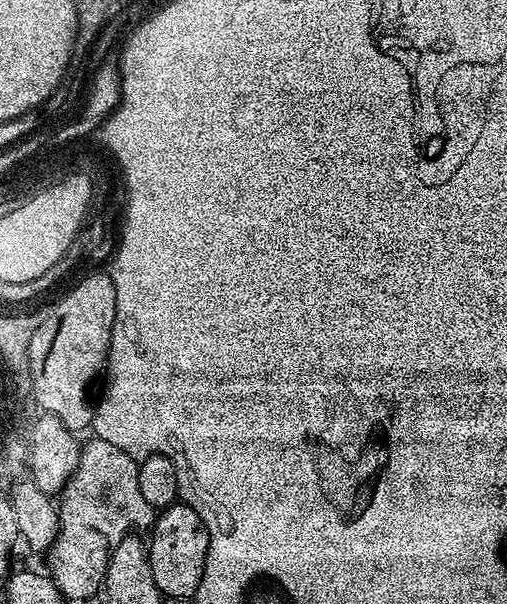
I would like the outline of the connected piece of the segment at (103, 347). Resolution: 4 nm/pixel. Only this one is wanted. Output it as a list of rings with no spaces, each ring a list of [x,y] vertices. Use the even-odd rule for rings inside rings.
[[[101,272],[101,273],[100,273],[100,274],[99,274],[99,275],[98,275],[98,277],[97,277],[97,278],[90,278],[90,279],[89,279],[89,280],[88,280],[88,282],[84,282],[84,285],[83,285],[83,286],[80,286],[80,290],[76,290],[76,292],[75,292],[75,293],[74,293],[74,294],[72,294],[72,297],[70,297],[70,298],[68,298],[68,300],[67,300],[67,302],[64,302],[64,304],[63,304],[63,305],[62,305],[62,306],[60,306],[60,308],[59,308],[59,309],[58,309],[58,310],[57,310],[57,311],[56,311],[56,314],[53,314],[53,316],[52,316],[52,318],[50,318],[50,319],[48,319],[48,322],[44,322],[44,325],[43,325],[43,329],[40,329],[40,330],[39,330],[39,333],[36,333],[36,336],[35,336],[35,345],[34,345],[34,346],[33,346],[33,349],[32,349],[32,354],[33,354],[33,355],[32,355],[32,358],[33,358],[33,361],[34,361],[34,363],[33,363],[33,369],[34,369],[34,371],[35,371],[35,374],[36,374],[36,378],[37,378],[37,379],[38,379],[38,381],[36,381],[36,391],[37,391],[37,392],[36,392],[36,395],[35,395],[35,396],[34,396],[34,397],[35,397],[35,399],[37,399],[37,400],[38,400],[38,401],[39,401],[39,403],[40,403],[40,404],[42,404],[42,408],[44,408],[44,409],[45,409],[45,411],[46,411],[46,412],[54,412],[54,415],[56,415],[56,416],[57,416],[57,419],[58,419],[58,420],[62,420],[62,422],[63,422],[63,423],[64,423],[64,425],[65,425],[65,426],[66,426],[66,427],[67,427],[67,428],[68,428],[68,430],[71,430],[71,432],[72,432],[72,433],[75,433],[75,434],[78,434],[78,433],[81,433],[81,431],[80,431],[80,430],[82,430],[82,429],[84,429],[84,430],[86,430],[86,429],[89,429],[89,428],[90,428],[90,427],[91,427],[91,424],[92,424],[92,416],[93,416],[93,413],[94,413],[94,406],[93,406],[93,403],[92,403],[92,402],[91,402],[91,401],[90,401],[90,402],[89,402],[89,403],[88,403],[88,393],[90,393],[90,392],[91,392],[91,390],[92,390],[92,385],[94,385],[94,384],[95,384],[95,382],[96,382],[96,377],[98,377],[98,376],[99,376],[99,374],[100,374],[100,377],[101,377],[101,375],[103,375],[103,374],[104,374],[104,373],[105,373],[105,370],[106,370],[106,367],[107,367],[107,365],[108,365],[108,349],[109,349],[109,348],[110,348],[110,340],[111,340],[111,339],[112,339],[112,329],[113,329],[113,328],[114,328],[114,316],[115,316],[115,315],[116,315],[116,293],[115,293],[115,292],[114,292],[114,284],[113,284],[113,283],[112,283],[112,275],[111,275],[111,273],[108,273],[108,272]],[[52,336],[54,336],[54,350],[55,350],[55,352],[54,352],[54,357],[50,357],[50,356],[48,356],[48,357],[46,357],[46,356],[47,356],[47,354],[48,354],[48,350],[47,350],[47,348],[46,348],[46,346],[47,346],[47,345],[48,345],[48,344],[49,344],[49,343],[50,343],[50,342],[51,342],[51,340],[52,340]]]

